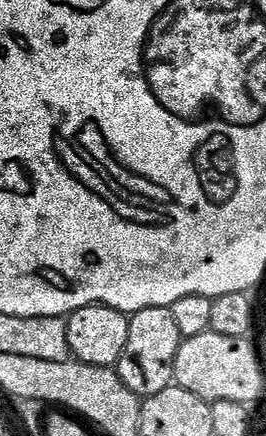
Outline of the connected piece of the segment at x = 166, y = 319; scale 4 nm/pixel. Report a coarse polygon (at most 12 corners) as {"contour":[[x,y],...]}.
{"contour":[[95,303],[67,321],[75,362],[141,397],[173,386],[171,307]]}

